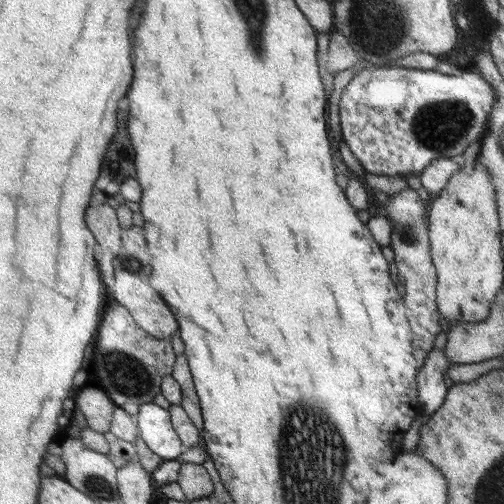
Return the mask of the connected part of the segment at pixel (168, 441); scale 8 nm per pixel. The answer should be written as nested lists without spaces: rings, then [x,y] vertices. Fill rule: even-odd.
[[[155,403],[139,406],[137,426],[148,448],[164,461],[175,460],[184,451],[179,433],[171,423],[171,414]]]

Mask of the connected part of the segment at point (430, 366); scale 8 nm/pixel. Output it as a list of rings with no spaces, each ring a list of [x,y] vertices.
[[[434,350],[425,361],[419,374],[419,401],[424,404],[422,414],[434,414],[444,403],[448,386],[444,376],[448,374],[450,365],[443,350]]]

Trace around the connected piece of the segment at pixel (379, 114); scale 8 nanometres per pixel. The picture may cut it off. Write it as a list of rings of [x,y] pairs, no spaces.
[[[394,65],[368,67],[356,74],[342,93],[339,104],[341,136],[366,173],[374,176],[420,175],[432,160],[458,159],[458,154],[462,154],[484,130],[496,102],[499,102],[499,94],[491,82],[471,70],[455,76]]]

